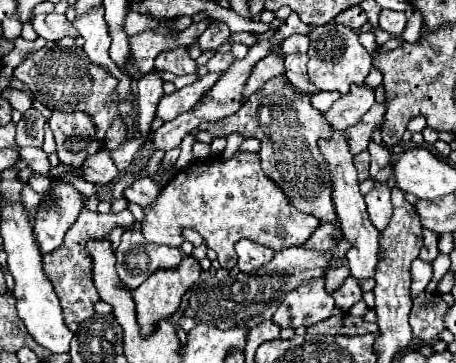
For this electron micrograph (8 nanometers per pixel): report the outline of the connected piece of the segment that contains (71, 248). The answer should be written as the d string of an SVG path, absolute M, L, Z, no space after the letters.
M86 207L82 209L82 213L78 215L76 223L68 229L62 247L58 247L54 253L50 253L50 257L44 257L44 273L50 279L50 283L54 285L56 295L60 297L60 305L64 309L64 319L66 323L80 323L82 319L92 317L94 313L94 303L100 301L96 289L94 289L94 281L92 281L92 261L88 257L88 253L84 251L84 245L90 237L108 237L110 229L114 229L116 225L122 225L124 229L132 229L134 227L134 215L130 209L124 209L120 213L108 213L108 215L100 215L100 213L92 213Z

